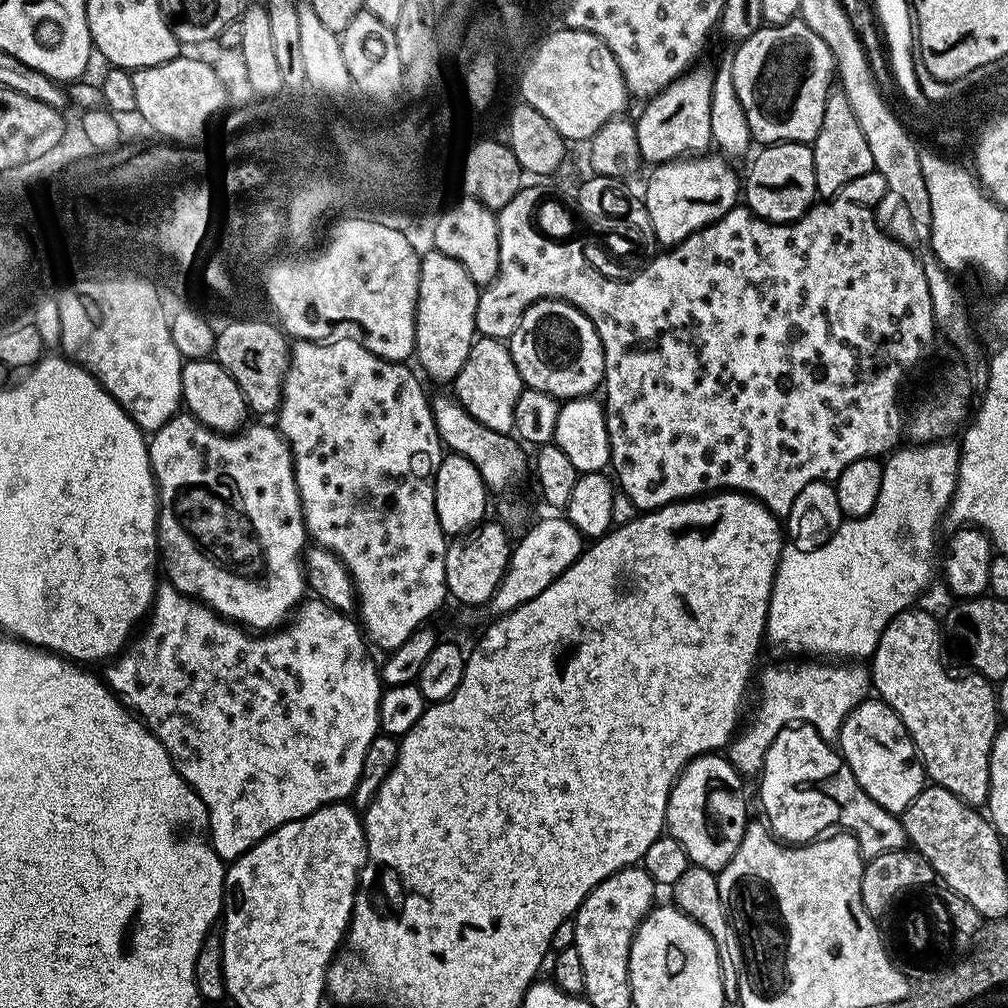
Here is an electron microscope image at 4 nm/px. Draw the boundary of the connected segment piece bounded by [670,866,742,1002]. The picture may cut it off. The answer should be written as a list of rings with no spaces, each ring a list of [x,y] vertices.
[[[689,866],[686,874],[682,874],[682,878],[678,878],[678,882],[670,885],[670,892],[672,892],[671,903],[683,910],[694,922],[698,922],[698,926],[702,926],[702,930],[706,930],[706,934],[710,934],[710,938],[714,938],[714,946],[718,950],[725,1001],[739,1001],[742,960],[739,956],[739,945],[736,943],[735,933],[732,925],[728,922],[728,910],[724,907],[717,873],[705,868]]]

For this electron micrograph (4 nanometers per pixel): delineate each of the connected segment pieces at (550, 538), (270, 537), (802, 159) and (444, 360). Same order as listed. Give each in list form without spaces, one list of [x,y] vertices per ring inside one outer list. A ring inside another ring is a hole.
[[[548,515],[552,516],[546,517],[545,520],[538,521],[539,519],[537,519],[515,541],[512,556],[508,559],[508,568],[504,571],[504,577],[500,579],[498,590],[490,601],[493,617],[504,616],[518,606],[538,598],[538,594],[542,594],[542,590],[546,590],[546,586],[553,584],[582,555],[586,547],[586,540],[580,535],[580,531],[563,515]]]
[[[181,410],[169,418],[158,431],[151,433],[148,440],[148,457],[152,473],[156,479],[160,517],[156,523],[158,537],[158,556],[162,561],[162,572],[167,583],[173,584],[177,590],[195,600],[200,600],[208,608],[213,608],[226,620],[239,624],[248,630],[275,630],[285,623],[300,607],[306,596],[306,581],[304,578],[304,561],[302,559],[310,537],[304,527],[304,507],[298,494],[292,451],[284,435],[271,423],[252,424],[235,434],[215,432],[206,427],[198,418],[191,416],[187,410]],[[240,480],[248,480],[248,488]]]
[[[784,140],[780,144],[769,144],[759,149],[756,157],[751,157],[752,165],[748,168],[748,177],[742,180],[742,200],[755,216],[761,216],[771,224],[789,224],[802,218],[813,204],[817,203],[816,175],[814,174],[814,154],[812,144],[803,144],[793,140]]]
[[[435,250],[425,251],[420,258],[420,281],[416,303],[416,351],[414,360],[420,363],[419,371],[432,380],[455,381],[456,375],[470,354],[472,341],[477,339],[476,311],[481,289],[470,278],[466,266],[450,254]]]

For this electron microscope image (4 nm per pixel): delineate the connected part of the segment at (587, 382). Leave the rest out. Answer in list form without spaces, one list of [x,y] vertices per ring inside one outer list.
[[[539,300],[537,304],[531,304],[522,314],[507,346],[514,358],[514,366],[518,366],[518,374],[525,388],[542,390],[563,402],[576,400],[579,396],[592,396],[595,388],[597,391],[601,387],[604,379],[604,351],[598,334],[590,318],[586,318],[586,314],[582,314],[565,300]]]

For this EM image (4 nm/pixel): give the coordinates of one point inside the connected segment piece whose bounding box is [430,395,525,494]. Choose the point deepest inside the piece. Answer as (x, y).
(500, 460)

